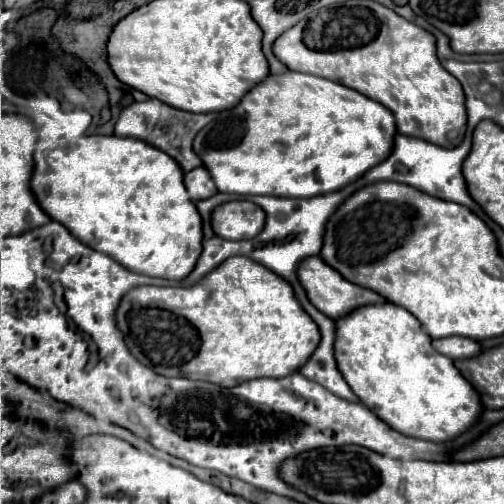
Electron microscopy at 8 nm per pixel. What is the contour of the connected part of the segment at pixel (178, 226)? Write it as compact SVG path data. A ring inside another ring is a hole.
M83 136L65 146L59 156L59 144L39 142L35 150L35 172L31 178L31 190L41 208L69 232L85 242L89 248L109 254L121 266L167 280L183 280L197 264L197 254L203 242L203 220L191 202L185 184L183 170L161 150L141 142L137 138L121 136Z

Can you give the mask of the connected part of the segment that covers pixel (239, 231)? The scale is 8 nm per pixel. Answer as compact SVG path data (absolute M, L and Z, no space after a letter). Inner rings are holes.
M225 202L213 210L213 230L221 234L221 238L245 240L257 236L265 228L265 218L265 210L253 202Z

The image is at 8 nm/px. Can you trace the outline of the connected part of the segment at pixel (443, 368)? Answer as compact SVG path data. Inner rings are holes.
M397 304L363 306L341 318L337 322L335 358L359 400L405 436L443 444L471 430L485 410L477 390L469 386L453 360L433 350L431 336L421 322Z

